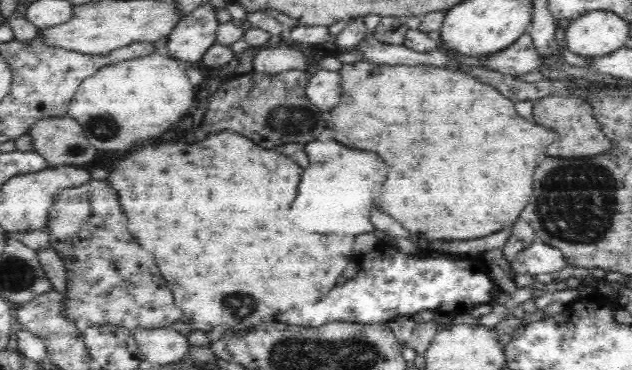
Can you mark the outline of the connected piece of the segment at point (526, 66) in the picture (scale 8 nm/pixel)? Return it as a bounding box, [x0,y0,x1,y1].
[479,32,543,78]

